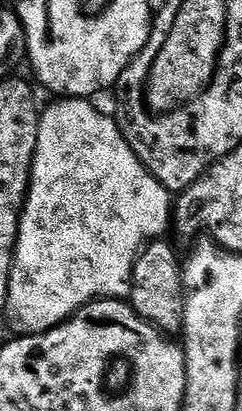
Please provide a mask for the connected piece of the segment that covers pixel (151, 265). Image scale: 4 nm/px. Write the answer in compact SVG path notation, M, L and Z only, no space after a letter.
M153 240L141 250L132 269L132 293L130 304L136 309L136 317L144 319L168 336L176 336L183 328L184 286L182 258L165 240Z

